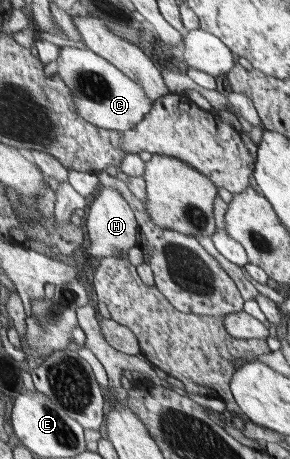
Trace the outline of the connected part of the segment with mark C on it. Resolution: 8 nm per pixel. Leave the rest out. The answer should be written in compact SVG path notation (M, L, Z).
M72 46L60 48L58 75L73 90L74 106L78 112L97 127L108 130L132 130L138 126L154 109L155 102L148 98L146 89L121 71L102 55L92 49Z

